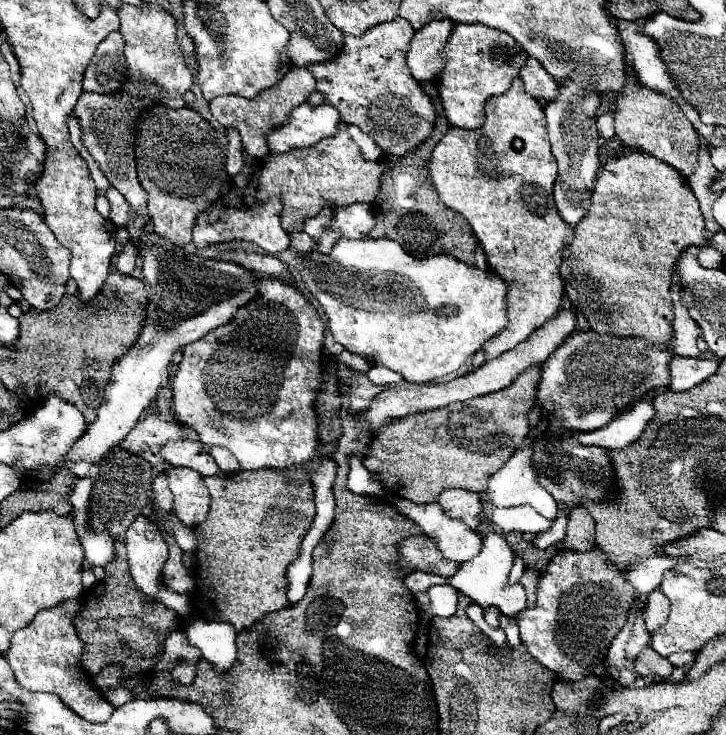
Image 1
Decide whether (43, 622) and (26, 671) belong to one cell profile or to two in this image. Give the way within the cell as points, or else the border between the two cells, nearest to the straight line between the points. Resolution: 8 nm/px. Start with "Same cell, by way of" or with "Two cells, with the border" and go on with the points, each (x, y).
Same cell, by way of (38, 639), (32, 643)

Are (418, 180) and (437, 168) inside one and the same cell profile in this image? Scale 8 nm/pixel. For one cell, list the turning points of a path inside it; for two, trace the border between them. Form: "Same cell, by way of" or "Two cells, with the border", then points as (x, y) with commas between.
Two cells, with the border (451, 126), (433, 149), (427, 165), (428, 176), (440, 197), (441, 203), (462, 214), (477, 238)

